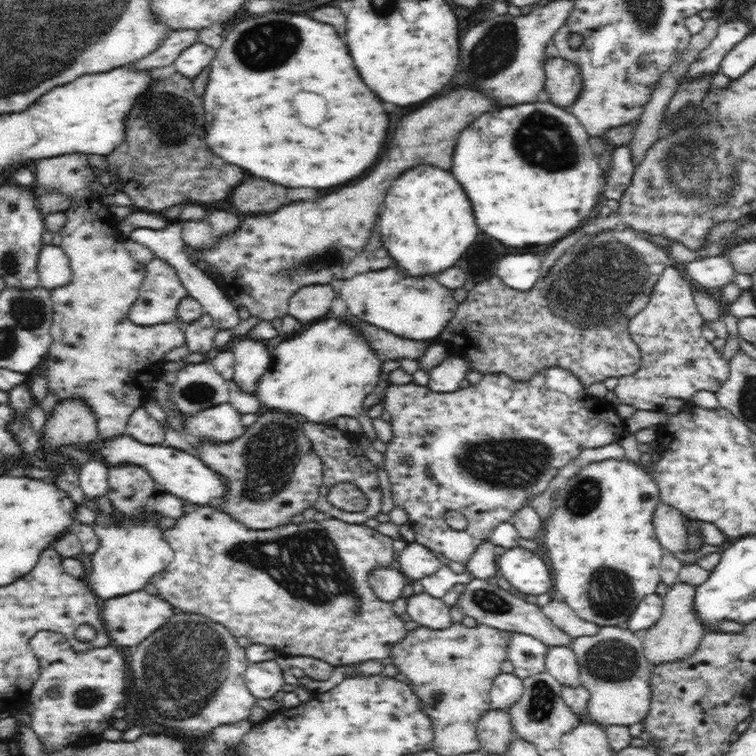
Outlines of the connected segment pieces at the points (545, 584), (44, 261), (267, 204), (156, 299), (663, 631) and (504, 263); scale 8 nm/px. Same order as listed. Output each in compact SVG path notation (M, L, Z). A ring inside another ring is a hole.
M522 547L506 549L496 560L497 574L512 587L512 591L526 596L539 596L551 593L552 574L540 557L539 551Z
M52 244L41 246L37 271L41 286L49 289L58 288L72 280L70 261L62 247Z
M246 178L242 184L236 185L230 192L230 198L244 214L272 214L280 206L290 204L288 188L270 184L262 178ZM274 206L274 208L272 208Z
M158 257L145 267L147 271L138 298L128 312L130 321L140 326L176 322L177 306L189 294L175 267Z
M678 582L669 588L668 593L664 596L664 609L662 617L658 622L647 628L641 637L644 644L644 654L651 663L651 666L658 666L662 662L678 662L690 658L699 648L700 642L706 632L703 624L694 613L694 596L696 588L686 582Z
M508 254L498 262L495 274L506 286L527 291L534 286L540 274L540 268L542 268L540 260L542 258L538 258L536 254Z

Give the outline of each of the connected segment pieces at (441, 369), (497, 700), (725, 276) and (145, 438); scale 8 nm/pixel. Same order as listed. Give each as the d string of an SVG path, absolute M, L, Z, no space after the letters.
M450 356L429 372L428 388L434 392L454 392L460 388L460 383L466 379L468 371L469 362L465 358Z
M500 673L492 680L491 709L509 711L523 693L523 679L512 673Z
M724 255L701 257L679 266L684 278L693 286L709 289L733 282L737 276L734 265Z
M141 406L128 419L126 435L142 444L161 445L164 442L164 427Z

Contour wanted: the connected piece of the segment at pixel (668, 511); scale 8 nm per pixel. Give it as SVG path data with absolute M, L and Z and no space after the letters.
M664 502L658 503L652 522L664 550L679 556L686 553L686 542L688 542L686 520L677 508Z

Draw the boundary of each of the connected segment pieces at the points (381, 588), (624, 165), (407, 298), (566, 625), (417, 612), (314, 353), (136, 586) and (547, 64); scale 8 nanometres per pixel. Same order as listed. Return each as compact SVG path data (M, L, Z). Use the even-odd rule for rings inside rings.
M378 567L369 576L369 582L376 597L393 604L396 599L402 598L402 590L409 581L400 570Z
M629 145L615 147L610 169L603 174L605 186L602 192L607 200L619 201L630 186L636 170Z
M398 266L366 272L366 274L358 274L358 276L350 278L350 280L342 280L340 298L346 303L350 315L392 332L393 335L416 341L435 339L444 328L450 325L450 320L458 307L450 289L440 284L434 275L426 275L422 278L412 277Z
M554 597L546 606L542 606L541 610L554 625L573 639L580 636L596 636L601 627L592 621L587 622L579 618L566 602Z
M426 592L414 594L406 604L406 617L418 625L434 630L440 630L452 626L451 607L442 599L433 598Z
M326 317L326 320L308 326L304 332L300 330L295 337L280 342L271 352L274 354L271 367L252 392L261 403L260 410L300 414L311 423L328 424L338 416L357 418L365 412L364 398L382 382L383 361L379 354L368 345L366 337L342 317Z
M106 494L94 501L98 504L99 513L95 513L96 520L92 527L100 539L100 544L98 550L92 554L92 573L87 579L89 588L95 596L104 600L144 590L146 584L151 583L152 576L163 571L173 559L173 550L163 537L165 530L156 525L157 519L162 516L158 514L151 519L140 521L144 518L144 510L136 516L125 516L115 512ZM110 514L120 518L121 524L113 525L109 519Z
M560 57L551 58L544 62L544 72L549 102L564 109L574 104L583 85L576 64Z

